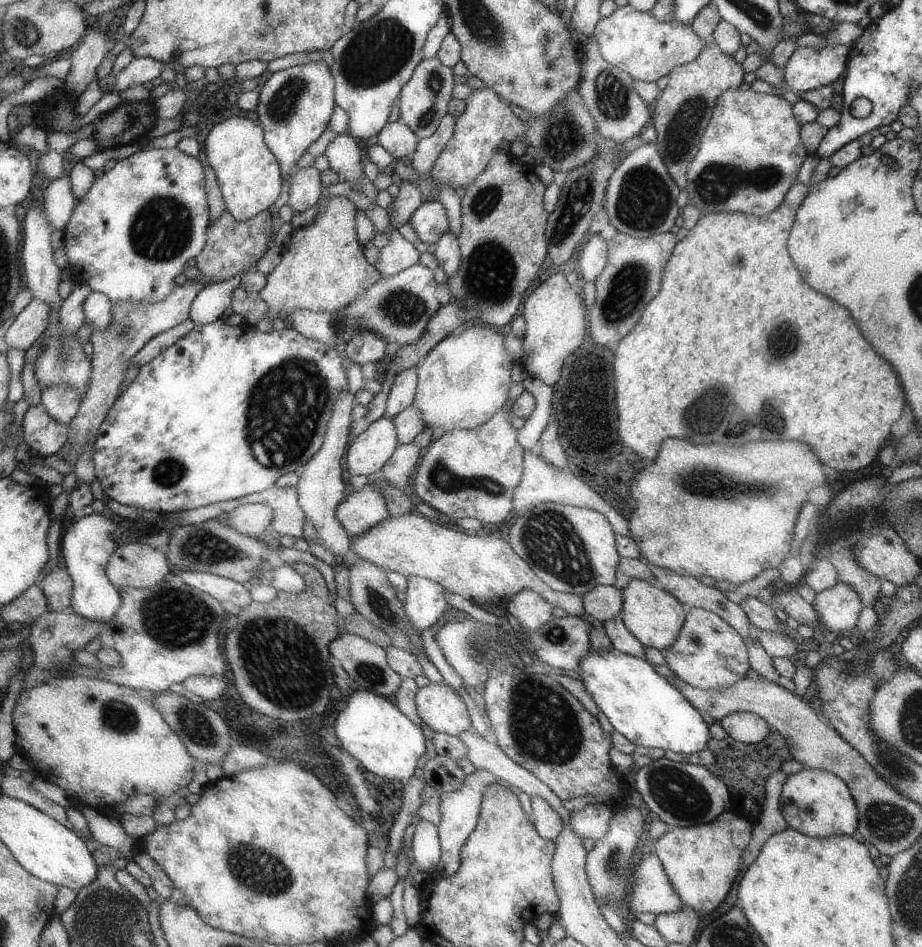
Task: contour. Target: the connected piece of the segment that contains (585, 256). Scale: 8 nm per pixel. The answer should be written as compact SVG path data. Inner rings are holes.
M592 235L584 248L577 252L576 259L580 281L596 281L608 264L608 240L599 235Z

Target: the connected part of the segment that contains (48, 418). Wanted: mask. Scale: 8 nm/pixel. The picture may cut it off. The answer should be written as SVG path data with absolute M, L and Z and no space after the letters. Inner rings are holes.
M43 404L30 407L23 424L25 440L39 456L58 455L69 442L70 425L57 422Z

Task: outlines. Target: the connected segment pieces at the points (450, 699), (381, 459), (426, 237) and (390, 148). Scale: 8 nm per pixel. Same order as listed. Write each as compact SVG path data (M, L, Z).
M446 683L428 684L416 696L418 715L428 730L458 737L472 729L470 712L462 696Z
M378 418L360 435L355 435L354 442L348 446L348 452L346 452L346 468L352 477L364 475L367 478L371 478L388 464L389 459L393 457L398 446L396 424L394 424L392 419Z
M422 202L409 218L410 226L418 234L420 242L427 243L431 248L442 238L442 234L450 232L449 215L446 206L440 202Z
M399 121L393 124L390 122L390 125L378 134L378 144L394 158L404 156L411 158L416 152L418 142L420 142L418 136L406 124Z

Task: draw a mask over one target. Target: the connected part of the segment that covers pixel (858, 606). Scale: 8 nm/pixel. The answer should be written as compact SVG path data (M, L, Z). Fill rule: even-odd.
M844 582L817 593L813 606L820 616L821 629L834 639L839 632L855 628L859 614L864 608L854 588Z

